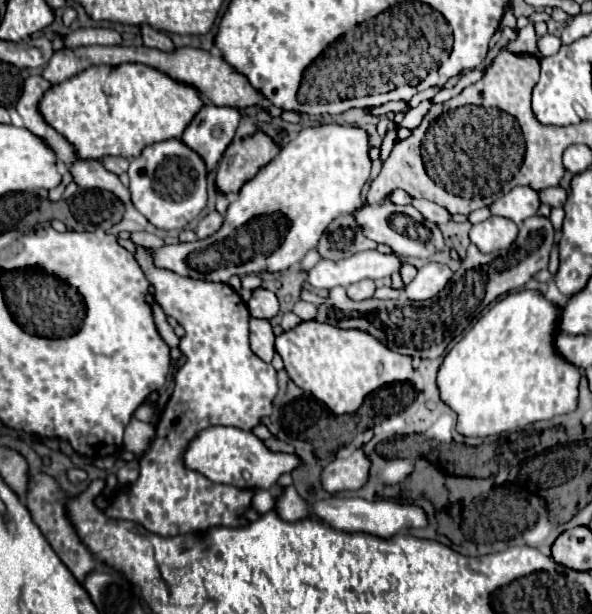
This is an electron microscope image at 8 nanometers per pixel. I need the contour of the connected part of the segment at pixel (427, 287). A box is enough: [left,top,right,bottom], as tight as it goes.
[406,263,452,301]

